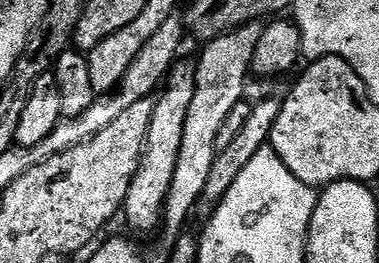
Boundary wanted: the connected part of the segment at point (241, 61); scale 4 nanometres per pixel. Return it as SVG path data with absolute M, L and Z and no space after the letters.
M257 23L242 25L230 33L224 33L204 46L201 62L197 65L197 85L187 111L187 123L183 127L183 147L179 147L179 163L175 167L175 179L165 201L163 233L169 239L181 236L186 228L185 220L197 205L200 197L206 196L207 179L219 152L217 136L229 117L229 112L241 101L245 93L245 80L251 77L255 47L259 43L262 26Z

